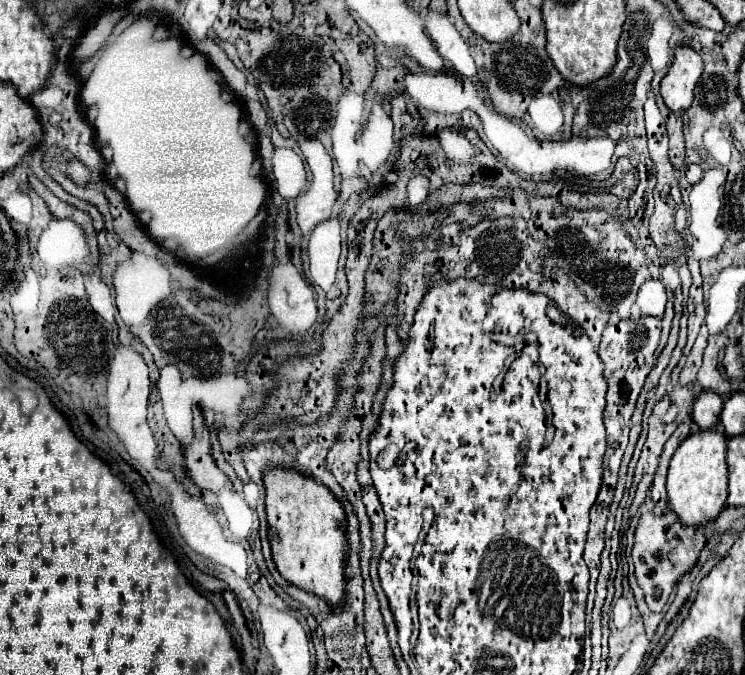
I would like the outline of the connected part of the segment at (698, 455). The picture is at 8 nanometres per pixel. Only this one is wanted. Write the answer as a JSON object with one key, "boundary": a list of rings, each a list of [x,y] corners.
{"boundary":[[[719,428],[699,430],[689,434],[675,450],[669,474],[667,494],[671,508],[685,520],[685,524],[709,524],[719,516],[727,504],[727,436]]]}

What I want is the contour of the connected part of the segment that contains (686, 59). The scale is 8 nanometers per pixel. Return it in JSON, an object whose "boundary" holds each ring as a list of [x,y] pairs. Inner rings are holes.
{"boundary":[[[687,44],[675,48],[675,60],[661,82],[661,96],[669,110],[683,112],[693,102],[693,88],[703,72],[701,56]]]}

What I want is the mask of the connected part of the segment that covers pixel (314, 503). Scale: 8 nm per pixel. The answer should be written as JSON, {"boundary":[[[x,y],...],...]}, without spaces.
{"boundary":[[[265,468],[265,508],[269,522],[269,540],[273,562],[283,578],[301,590],[307,590],[331,606],[345,598],[345,512],[331,490],[293,468]]]}

